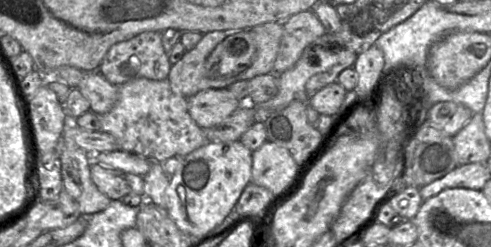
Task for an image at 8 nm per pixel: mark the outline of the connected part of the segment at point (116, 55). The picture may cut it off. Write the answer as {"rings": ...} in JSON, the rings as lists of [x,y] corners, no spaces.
{"rings":[[[146,31],[129,40],[114,44],[102,59],[98,72],[116,86],[141,77],[150,80],[167,79],[171,63],[163,49],[160,33]]]}

